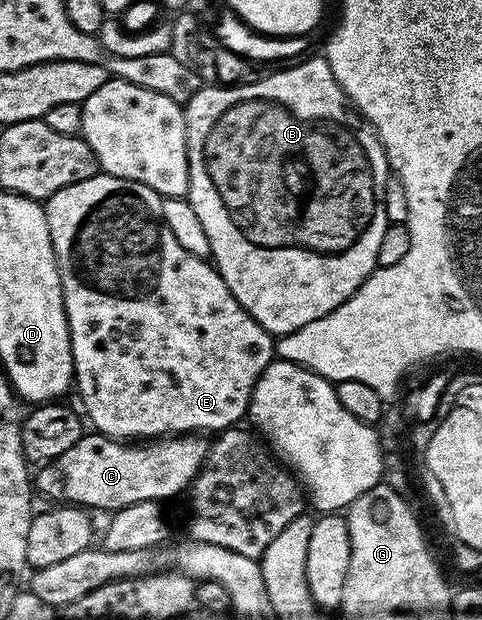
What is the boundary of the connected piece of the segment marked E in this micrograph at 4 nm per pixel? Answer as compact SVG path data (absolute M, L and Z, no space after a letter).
M98 173L87 181L79 181L75 185L67 185L59 189L43 206L47 225L51 233L51 245L57 258L57 268L61 278L61 292L65 302L65 316L69 322L69 340L73 350L73 374L75 391L81 394L81 403L85 406L84 414L94 423L96 430L102 435L122 441L148 441L170 435L188 435L190 433L220 433L226 427L240 424L249 410L249 398L259 377L275 359L275 339L264 331L246 311L239 301L227 289L223 277L216 266L206 260L195 257L175 241L171 229L163 221L161 208L162 196L152 191L147 185L127 181L123 177Z

